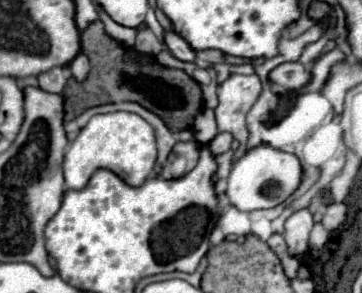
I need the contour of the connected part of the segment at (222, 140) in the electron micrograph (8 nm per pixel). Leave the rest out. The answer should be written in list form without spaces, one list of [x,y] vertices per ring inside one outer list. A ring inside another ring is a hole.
[[[222,132],[222,134],[218,134],[208,146],[210,146],[210,150],[212,150],[212,154],[214,156],[218,156],[218,154],[222,154],[222,152],[226,152],[228,148],[230,148],[230,144],[232,144],[232,134],[228,134],[228,132]]]

